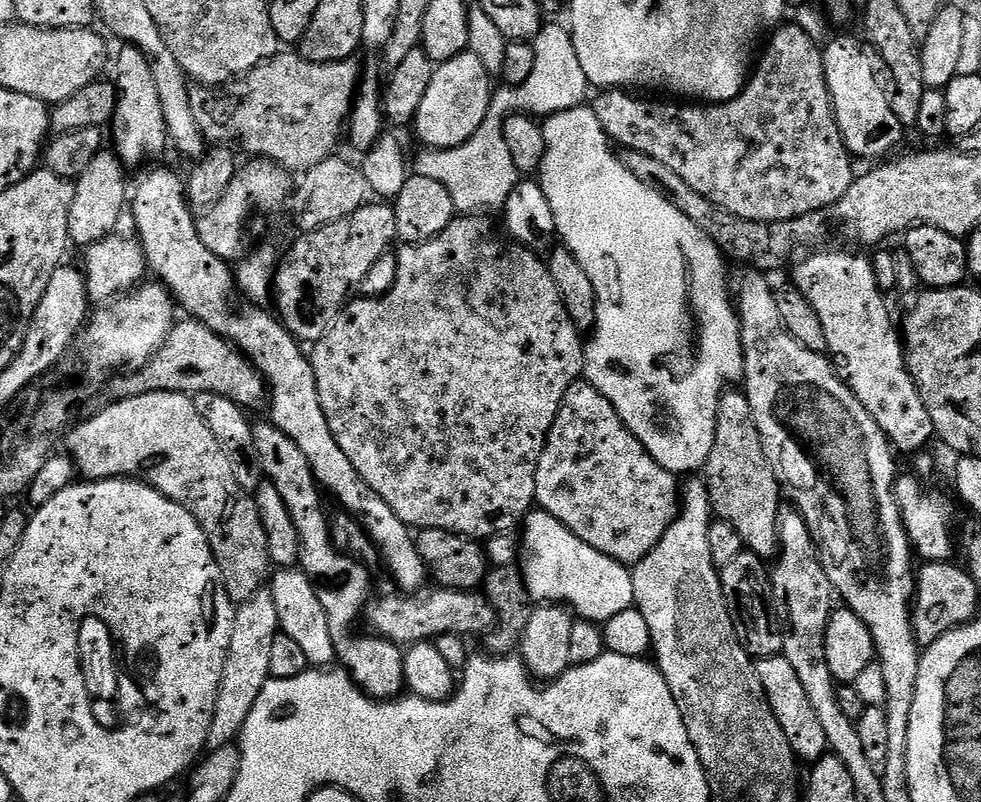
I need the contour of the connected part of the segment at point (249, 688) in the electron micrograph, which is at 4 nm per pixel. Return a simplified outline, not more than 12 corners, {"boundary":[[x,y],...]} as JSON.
{"boundary":[[271,591],[237,607],[209,749],[232,744],[272,676]]}

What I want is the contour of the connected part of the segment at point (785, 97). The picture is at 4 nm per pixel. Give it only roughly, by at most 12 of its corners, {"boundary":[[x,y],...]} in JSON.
{"boundary":[[777,27],[725,104],[604,90],[621,149],[750,222],[850,190],[817,37]]}

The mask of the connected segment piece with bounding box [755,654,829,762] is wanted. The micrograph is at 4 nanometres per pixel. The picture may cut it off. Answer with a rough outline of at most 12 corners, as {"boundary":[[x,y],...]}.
{"boundary":[[782,654],[759,657],[762,690],[801,761],[829,751],[826,730]]}

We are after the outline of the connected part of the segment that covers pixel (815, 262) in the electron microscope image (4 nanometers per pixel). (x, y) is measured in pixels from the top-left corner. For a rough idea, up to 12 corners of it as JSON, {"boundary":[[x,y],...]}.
{"boundary":[[871,259],[791,272],[827,355],[897,453],[936,436]]}

